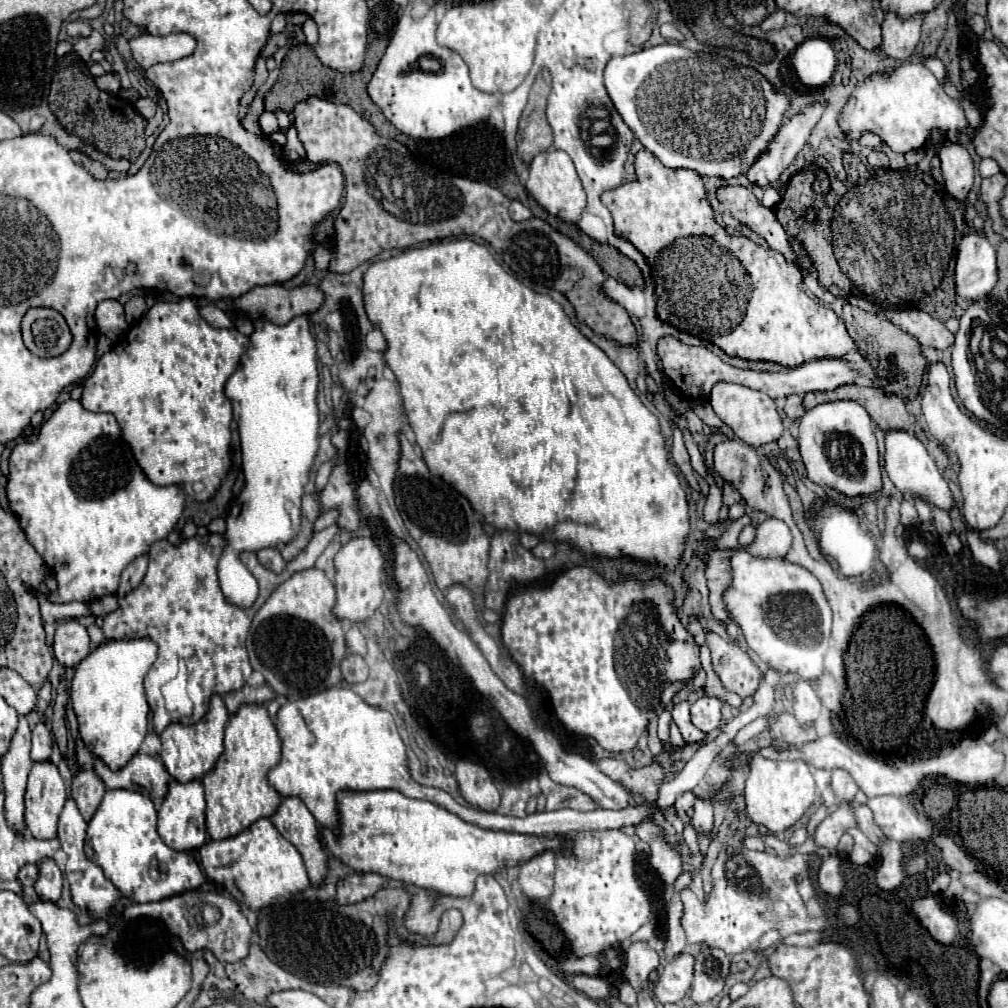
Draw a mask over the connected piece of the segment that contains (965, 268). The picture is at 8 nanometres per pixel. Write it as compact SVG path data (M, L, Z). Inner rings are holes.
M965 235L955 267L957 295L963 301L981 301L997 285L997 253L983 235Z

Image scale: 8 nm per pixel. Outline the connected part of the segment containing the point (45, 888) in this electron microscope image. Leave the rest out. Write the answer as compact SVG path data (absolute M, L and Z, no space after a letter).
M45 859L39 863L41 869L41 877L35 883L35 891L39 897L49 897L49 901L57 901L61 897L61 889L63 889L63 873L61 869L55 865L53 859Z

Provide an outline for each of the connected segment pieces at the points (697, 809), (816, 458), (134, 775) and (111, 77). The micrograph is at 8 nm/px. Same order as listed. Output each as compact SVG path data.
M697 799L695 801L691 823L693 823L697 835L711 837L711 831L713 831L713 803L709 799Z
M855 401L821 403L801 417L799 451L807 467L807 477L823 487L831 487L847 497L865 497L881 491L879 447L873 433L873 423L867 411Z
M137 753L115 773L105 763L95 759L95 773L103 779L107 789L139 791L151 799L163 799L167 795L169 781L173 779L159 759L145 753Z
M113 71L105 73L103 77L99 77L99 79L97 79L97 85L99 85L101 89L109 91L111 95L117 95L117 93L119 93L119 89L121 89L121 83L119 83L119 75L117 75L117 73L113 73Z

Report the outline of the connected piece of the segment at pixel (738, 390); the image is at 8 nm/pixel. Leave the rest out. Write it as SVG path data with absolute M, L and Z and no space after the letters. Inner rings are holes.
M719 381L711 389L709 403L711 403L715 415L725 425L729 425L739 439L743 439L751 447L759 447L759 445L765 445L769 441L777 441L783 433L783 421L781 421L781 415L777 413L775 401L761 391L755 391L755 389L749 389L745 385L737 385L737 383Z

